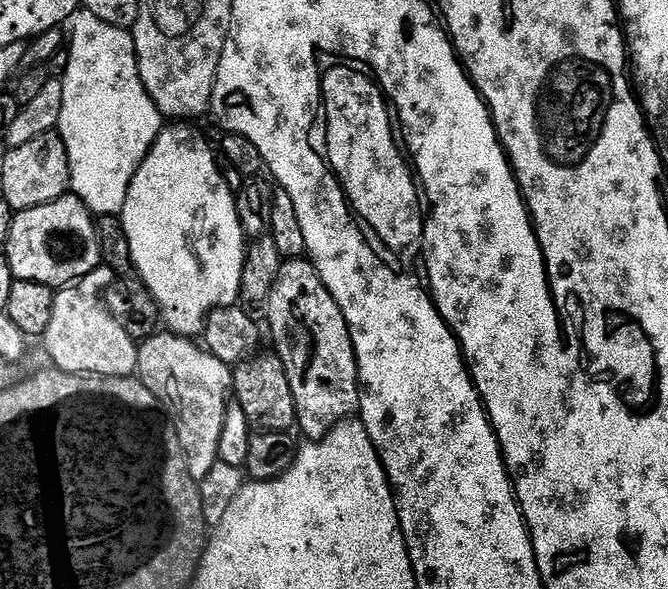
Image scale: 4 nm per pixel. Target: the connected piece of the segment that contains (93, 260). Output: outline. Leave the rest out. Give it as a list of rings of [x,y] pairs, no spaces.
[[[65,194],[49,204],[15,213],[6,245],[6,255],[10,262],[10,270],[17,280],[29,280],[59,290],[75,285],[102,264],[102,232],[94,213],[74,194]]]

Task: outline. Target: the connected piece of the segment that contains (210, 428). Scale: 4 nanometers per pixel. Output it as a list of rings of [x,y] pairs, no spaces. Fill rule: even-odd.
[[[157,332],[150,339],[143,341],[138,349],[138,379],[148,390],[176,416],[172,421],[173,429],[181,439],[181,448],[185,451],[190,474],[196,481],[201,482],[208,476],[211,468],[219,459],[220,438],[225,414],[230,403],[230,395],[234,388],[235,375],[231,365],[222,362],[204,349],[191,337],[179,336],[176,333]],[[206,432],[206,442],[195,442],[190,439],[196,435],[202,436]]]

